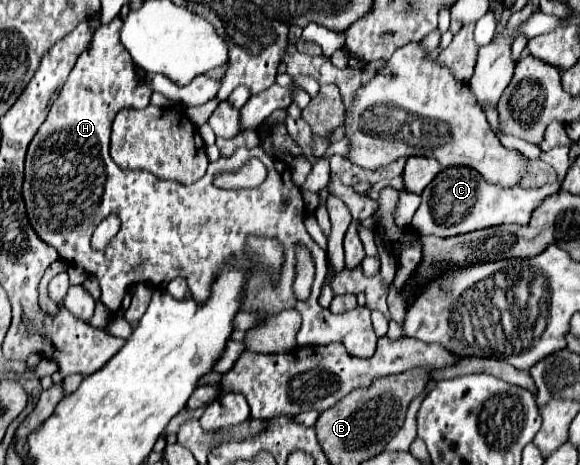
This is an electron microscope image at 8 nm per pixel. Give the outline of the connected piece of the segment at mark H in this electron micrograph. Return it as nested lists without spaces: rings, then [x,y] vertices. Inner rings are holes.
[[[114,18],[108,26],[96,28],[90,46],[78,56],[76,66],[72,68],[64,88],[60,90],[58,98],[54,100],[54,104],[48,112],[48,118],[38,128],[36,136],[32,138],[30,146],[28,146],[26,170],[24,170],[24,200],[26,200],[26,208],[28,208],[28,216],[32,220],[32,226],[36,228],[40,238],[44,238],[48,244],[52,244],[58,250],[62,260],[84,268],[90,276],[96,276],[96,280],[102,288],[100,300],[108,306],[110,312],[116,312],[120,308],[126,288],[130,284],[150,282],[156,288],[160,288],[160,286],[166,288],[166,284],[170,280],[174,280],[176,276],[182,276],[188,280],[188,286],[190,286],[190,292],[192,292],[196,304],[206,304],[208,296],[212,294],[212,280],[216,280],[216,274],[224,268],[224,262],[232,260],[234,256],[236,258],[246,256],[244,248],[248,244],[248,236],[278,240],[284,248],[284,264],[282,264],[278,284],[272,282],[268,268],[262,268],[256,262],[252,262],[252,266],[246,266],[250,270],[246,270],[248,278],[246,278],[244,292],[242,292],[242,296],[244,296],[242,310],[258,314],[260,316],[258,328],[260,328],[260,326],[264,326],[264,322],[268,318],[276,316],[278,312],[282,312],[286,308],[294,308],[302,316],[302,326],[296,334],[296,346],[318,346],[318,344],[342,342],[352,356],[360,356],[360,358],[372,356],[376,350],[376,334],[374,334],[374,328],[370,322],[370,310],[366,306],[358,306],[356,310],[344,312],[344,314],[332,314],[330,308],[322,308],[318,304],[324,274],[328,272],[326,252],[312,240],[312,236],[308,234],[308,230],[304,226],[306,204],[302,200],[300,188],[290,180],[290,176],[288,176],[290,168],[284,162],[280,162],[272,156],[266,156],[258,146],[252,150],[240,148],[240,152],[236,152],[236,156],[210,162],[206,176],[202,176],[198,182],[194,182],[190,186],[160,180],[146,170],[122,170],[120,166],[114,164],[114,160],[110,158],[110,126],[112,126],[114,116],[122,108],[146,108],[150,102],[150,94],[152,94],[152,88],[142,86],[142,80],[136,78],[136,64],[132,64],[132,56],[128,56],[128,50],[120,44],[120,28],[122,28],[120,18]],[[250,158],[260,158],[264,162],[264,166],[268,168],[268,178],[258,188],[222,190],[222,188],[214,186],[216,174],[238,172]],[[110,214],[116,214],[120,218],[120,222],[122,222],[120,232],[112,238],[108,248],[92,250],[90,234],[96,230],[100,220]],[[300,234],[304,234],[304,244],[310,248],[314,262],[316,262],[316,278],[314,278],[312,294],[304,302],[296,300],[296,296],[292,294],[292,274],[294,274],[292,244],[300,238]]]

